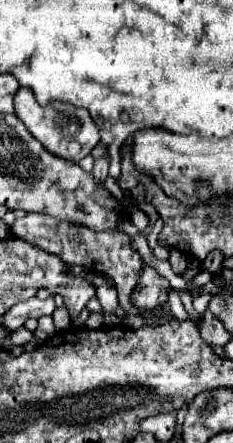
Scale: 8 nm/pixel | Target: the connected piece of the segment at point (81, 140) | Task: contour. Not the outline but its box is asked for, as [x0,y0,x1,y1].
[16,87,100,163]

